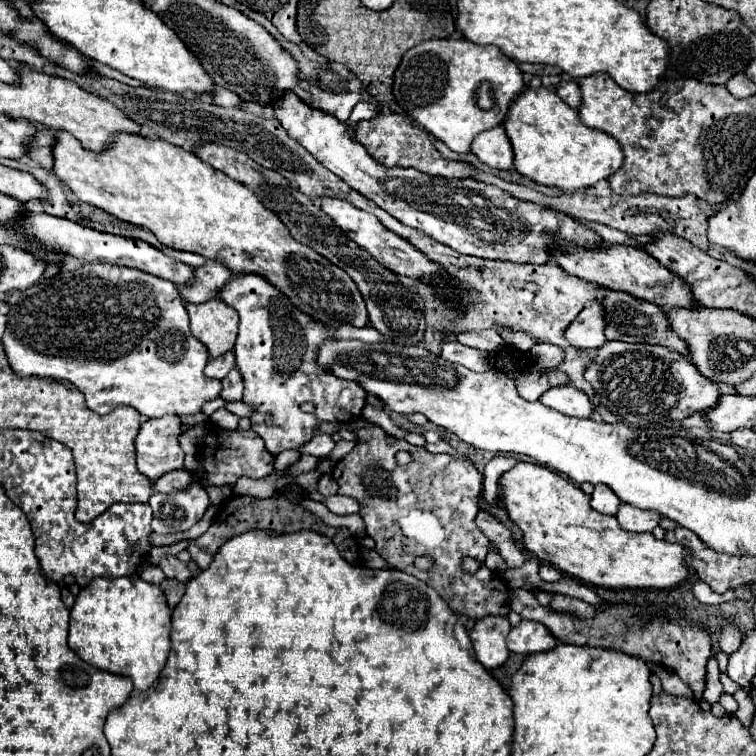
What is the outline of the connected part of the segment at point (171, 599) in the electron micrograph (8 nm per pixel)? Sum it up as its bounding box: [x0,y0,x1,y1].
[160,579,186,607]

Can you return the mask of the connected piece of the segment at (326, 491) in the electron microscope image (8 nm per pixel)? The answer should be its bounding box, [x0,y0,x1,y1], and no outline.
[318,475,338,495]

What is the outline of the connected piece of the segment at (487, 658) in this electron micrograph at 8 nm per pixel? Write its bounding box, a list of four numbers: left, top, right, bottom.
[470,615,510,671]

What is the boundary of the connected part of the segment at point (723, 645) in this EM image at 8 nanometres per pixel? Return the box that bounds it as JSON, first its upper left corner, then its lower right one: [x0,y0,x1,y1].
[720,625,742,655]

